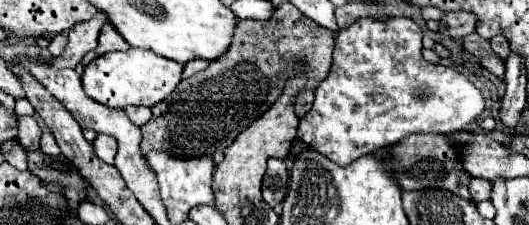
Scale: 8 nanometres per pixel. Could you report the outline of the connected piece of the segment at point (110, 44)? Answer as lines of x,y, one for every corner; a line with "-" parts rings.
108,22
102,26
100,30
100,38
98,38
98,46
94,52
86,54
82,58
82,64
86,66
90,60
94,60
94,56
102,56
106,52
116,52
116,50
130,50
130,44
118,34
118,30
114,30
114,26

